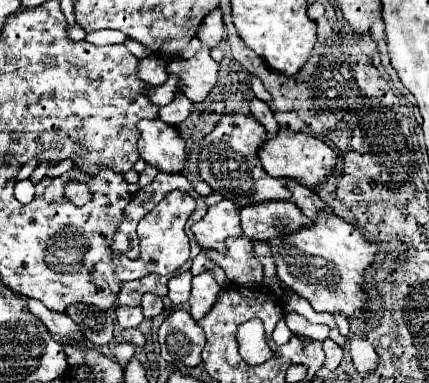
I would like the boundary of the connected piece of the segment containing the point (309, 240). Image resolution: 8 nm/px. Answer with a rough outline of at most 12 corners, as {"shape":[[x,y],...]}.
{"shape":[[324,211],[268,241],[278,277],[322,313],[366,319],[378,245]]}

